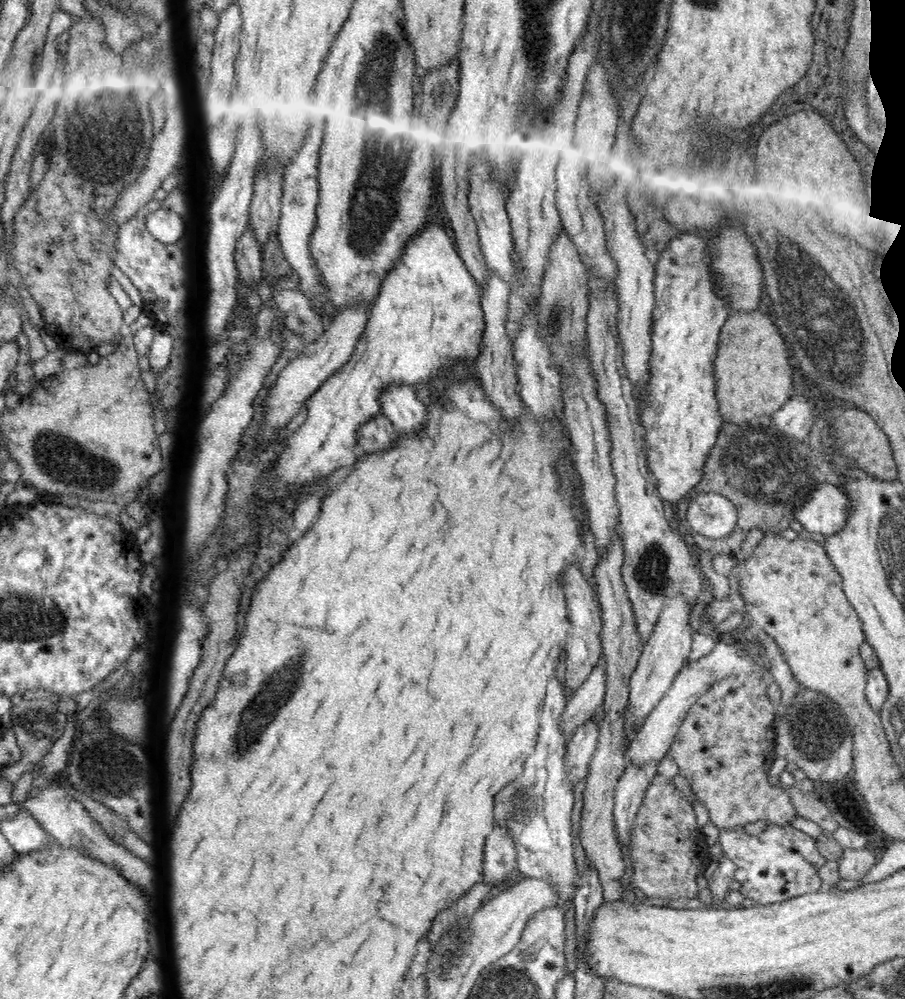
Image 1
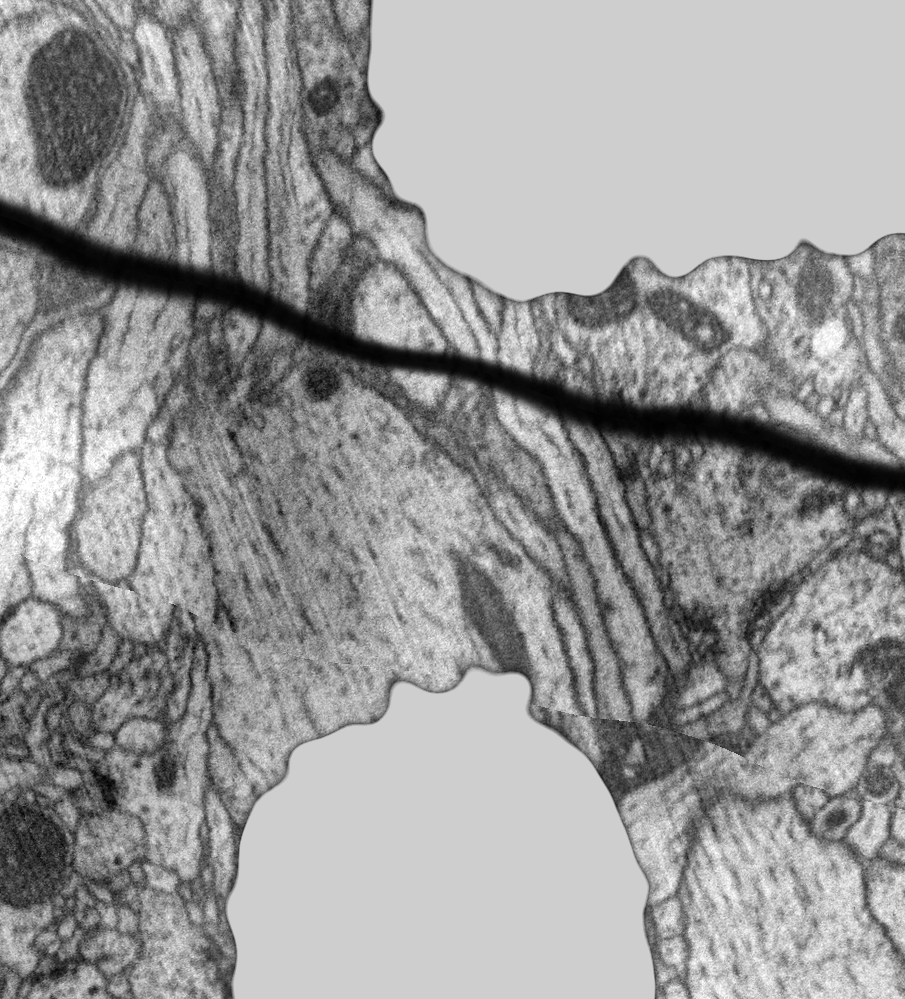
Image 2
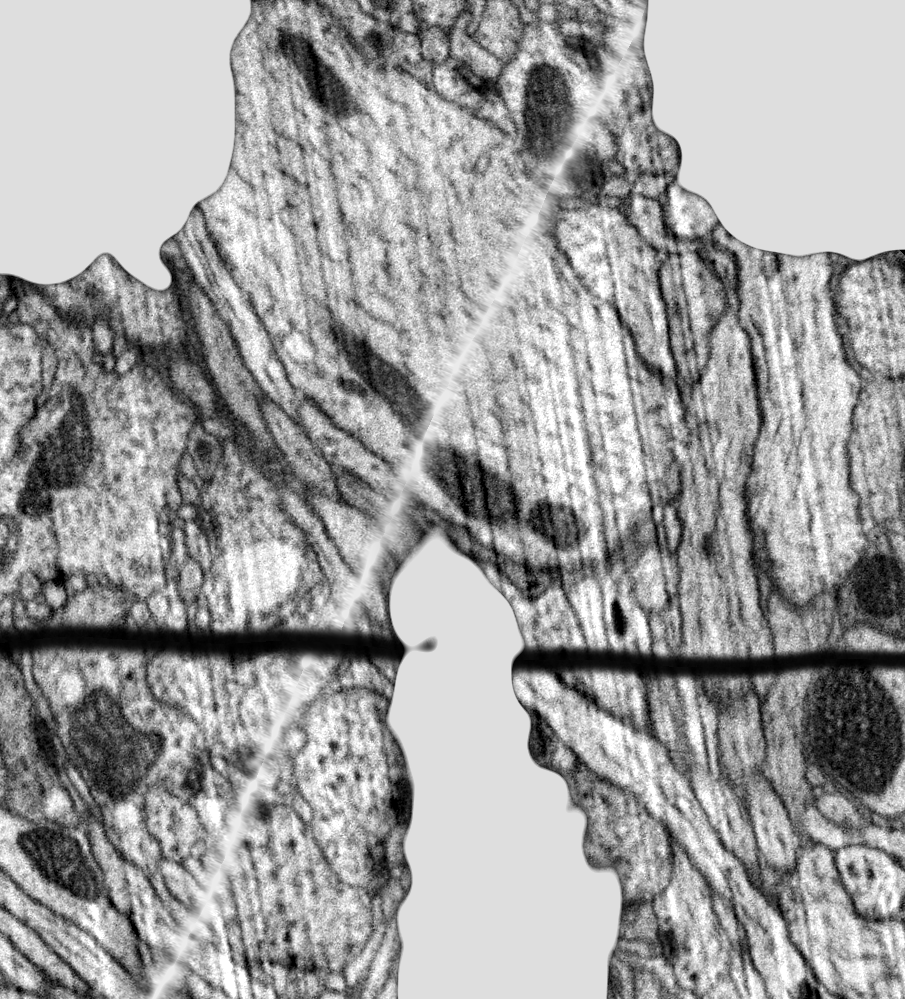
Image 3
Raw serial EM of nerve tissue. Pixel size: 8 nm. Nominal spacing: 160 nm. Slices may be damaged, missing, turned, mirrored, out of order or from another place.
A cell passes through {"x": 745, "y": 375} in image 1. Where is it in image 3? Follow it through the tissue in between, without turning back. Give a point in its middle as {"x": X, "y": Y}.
{"x": 695, "y": 298}

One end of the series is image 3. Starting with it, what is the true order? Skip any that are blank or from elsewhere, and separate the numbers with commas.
3, 2, 1

